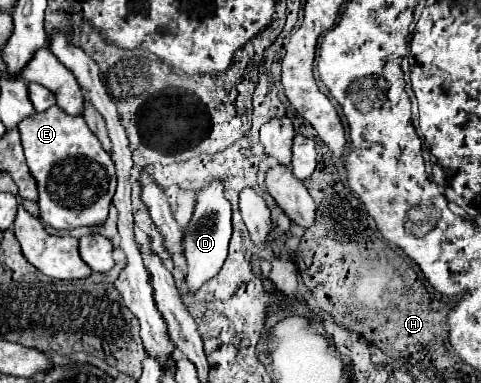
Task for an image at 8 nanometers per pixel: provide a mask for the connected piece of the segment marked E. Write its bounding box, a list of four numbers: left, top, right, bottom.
[19,106,115,230]

